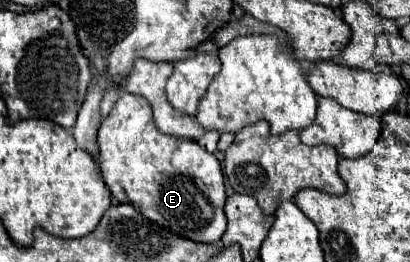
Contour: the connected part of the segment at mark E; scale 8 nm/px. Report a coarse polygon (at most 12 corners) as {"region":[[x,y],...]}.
{"region":[[125,92],[99,128],[119,202],[195,242],[221,240],[219,160],[159,132]]}

